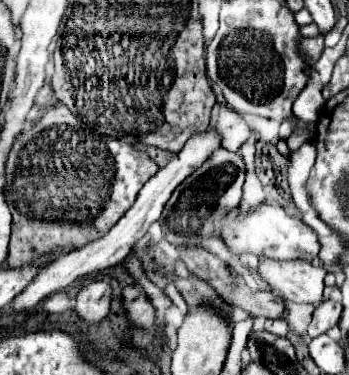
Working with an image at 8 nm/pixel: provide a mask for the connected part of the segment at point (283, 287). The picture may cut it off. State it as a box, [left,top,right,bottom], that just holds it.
[258,256,326,302]

